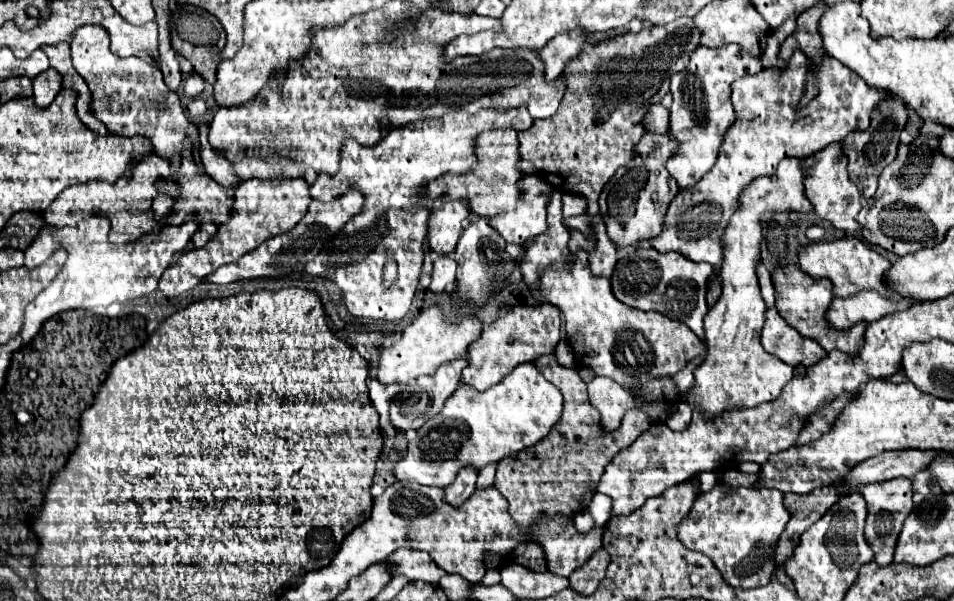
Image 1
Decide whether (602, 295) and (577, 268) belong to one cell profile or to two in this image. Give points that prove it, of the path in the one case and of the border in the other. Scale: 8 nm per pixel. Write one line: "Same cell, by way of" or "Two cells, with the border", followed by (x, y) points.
Same cell, by way of (595, 297)

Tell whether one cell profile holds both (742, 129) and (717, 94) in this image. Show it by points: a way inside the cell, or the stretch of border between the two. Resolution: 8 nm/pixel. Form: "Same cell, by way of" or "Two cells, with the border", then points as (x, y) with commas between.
Two cells, with the border (708, 172), (717, 161), (726, 131), (736, 120), (735, 107), (731, 100), (732, 83), (748, 75), (756, 75), (757, 72), (765, 68)

